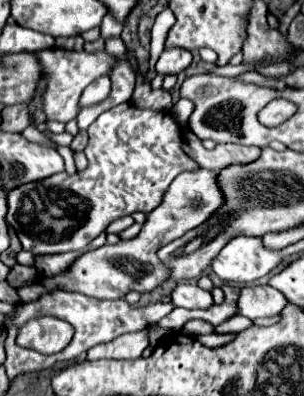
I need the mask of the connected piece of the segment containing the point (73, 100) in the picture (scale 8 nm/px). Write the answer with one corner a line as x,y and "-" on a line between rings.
47,48
39,52
41,64
45,64
45,72
49,74
49,86
43,96
43,110
47,114
47,120
57,122
69,122
79,114
79,98
81,92
99,76
109,74
113,60
107,52
73,52
73,50
61,50
61,48

